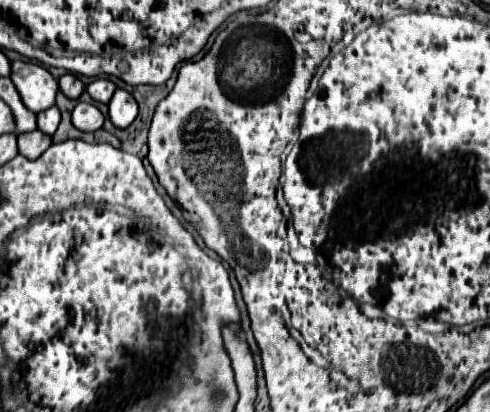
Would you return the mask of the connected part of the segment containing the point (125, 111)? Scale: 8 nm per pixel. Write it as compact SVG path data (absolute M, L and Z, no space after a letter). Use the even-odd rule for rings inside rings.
M115 90L109 102L109 118L117 128L127 128L137 118L137 102L125 90Z

